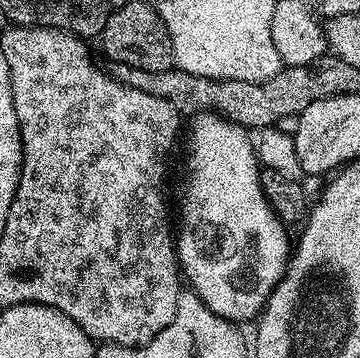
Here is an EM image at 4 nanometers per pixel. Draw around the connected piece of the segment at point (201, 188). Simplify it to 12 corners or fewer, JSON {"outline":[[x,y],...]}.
{"outline":[[211,110],[186,144],[185,283],[253,321],[286,273],[287,225],[251,133]]}

